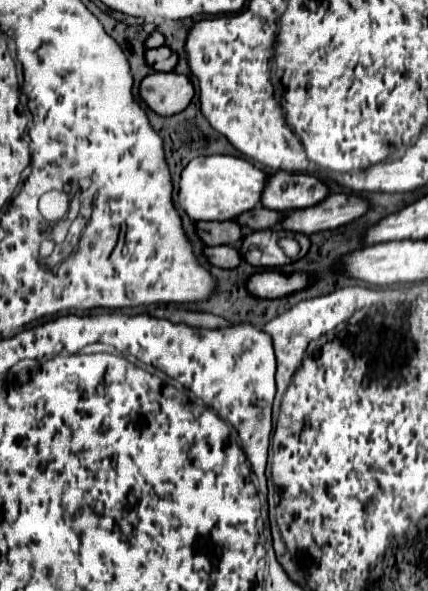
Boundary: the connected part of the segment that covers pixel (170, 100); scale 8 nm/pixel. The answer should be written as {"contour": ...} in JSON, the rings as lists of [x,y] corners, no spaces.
{"contour":[[[155,72],[141,80],[139,96],[155,114],[173,116],[191,102],[193,84],[181,74]]]}

